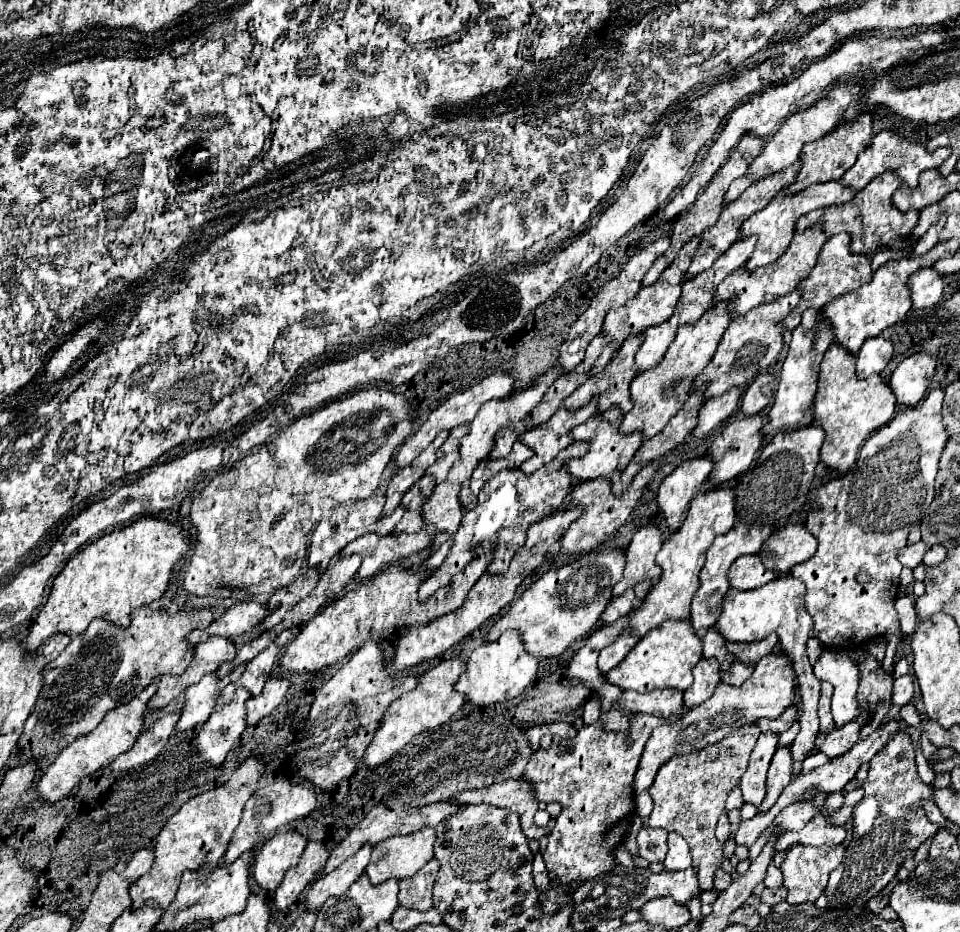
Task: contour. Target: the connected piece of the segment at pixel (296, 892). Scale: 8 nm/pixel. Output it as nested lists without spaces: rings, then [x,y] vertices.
[[[307,843],[297,867],[289,869],[285,873],[281,885],[277,887],[273,901],[271,901],[273,909],[283,913],[289,909],[289,905],[299,901],[299,897],[305,893],[305,889],[317,879],[317,875],[325,867],[327,859],[329,859],[329,853],[321,843]]]

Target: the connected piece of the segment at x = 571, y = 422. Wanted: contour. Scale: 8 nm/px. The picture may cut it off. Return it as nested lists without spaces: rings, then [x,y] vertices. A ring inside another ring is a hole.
[[[559,409],[545,425],[539,425],[523,435],[519,435],[519,441],[533,449],[533,461],[537,461],[537,469],[545,463],[549,463],[561,449],[573,443],[569,437],[569,431],[579,425],[575,419],[577,413],[571,413],[567,409]]]

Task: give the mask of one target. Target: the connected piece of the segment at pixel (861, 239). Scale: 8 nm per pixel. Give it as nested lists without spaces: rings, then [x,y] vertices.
[[[885,171],[883,175],[875,177],[873,181],[869,181],[861,191],[855,193],[853,201],[847,201],[839,207],[827,207],[821,215],[821,219],[817,221],[823,229],[823,233],[827,237],[833,237],[837,233],[849,233],[851,235],[851,253],[869,253],[869,249],[879,251],[881,247],[893,247],[893,249],[911,249],[911,245],[901,245],[903,237],[907,237],[913,229],[913,225],[917,223],[917,211],[907,211],[901,213],[897,209],[893,209],[889,197],[893,195],[893,191],[901,185],[901,181],[897,181],[897,177],[893,177],[893,173]]]

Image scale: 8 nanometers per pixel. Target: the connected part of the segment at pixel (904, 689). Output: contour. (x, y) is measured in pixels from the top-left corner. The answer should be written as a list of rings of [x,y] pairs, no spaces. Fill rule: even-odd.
[[[903,675],[895,679],[893,683],[893,703],[895,705],[907,705],[913,697],[913,679],[911,675]]]

